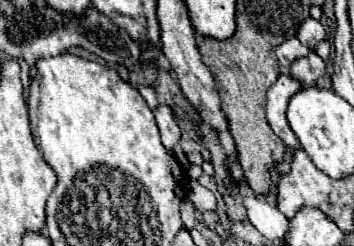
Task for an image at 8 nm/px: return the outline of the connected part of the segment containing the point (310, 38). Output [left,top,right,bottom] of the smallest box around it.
[297,17,327,49]

